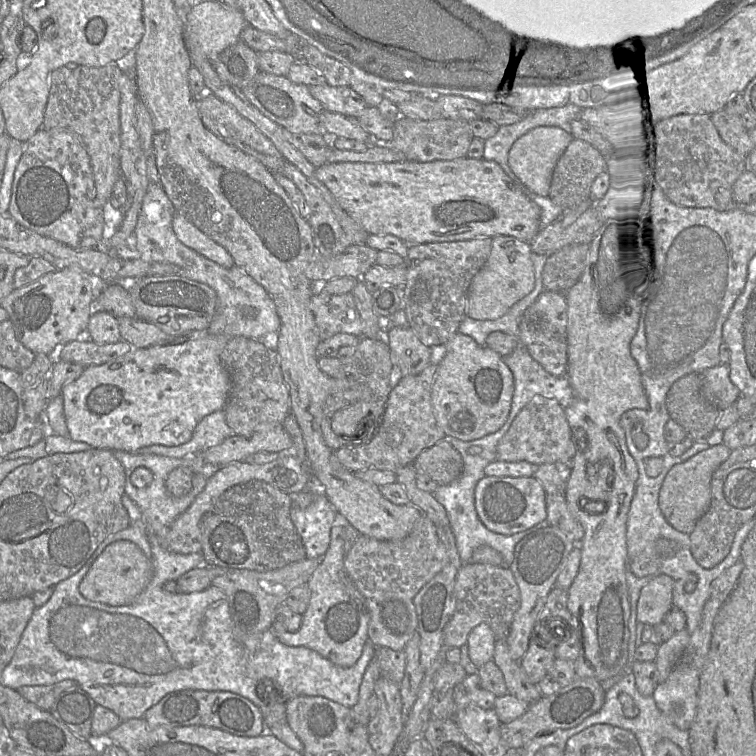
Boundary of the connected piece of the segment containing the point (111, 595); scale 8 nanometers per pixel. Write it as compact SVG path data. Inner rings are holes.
M116 541L108 545L94 561L79 584L80 594L89 601L108 606L132 603L149 585L153 577L153 564L133 542Z

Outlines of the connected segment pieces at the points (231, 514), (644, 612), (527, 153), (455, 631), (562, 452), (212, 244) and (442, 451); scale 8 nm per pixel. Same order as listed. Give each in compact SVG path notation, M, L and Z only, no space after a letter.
M263 481L230 487L200 521L204 565L266 572L303 560L306 550L291 520L291 508L289 494Z
M665 574L652 578L640 591L637 622L652 626L662 622L672 607L673 579Z
M546 126L534 128L520 137L508 154L508 164L519 178L520 185L537 195L548 196L556 164L573 139L570 133L559 127Z
M464 563L455 579L455 611L443 629L443 645L462 647L467 644L471 630L480 623L487 623L495 641L507 639L515 612L521 602L519 587L511 569L482 563Z
M535 395L514 418L508 431L496 447L500 461L527 461L534 465L557 461L572 461L576 448L565 409L554 398Z
M175 213L172 220L172 227L177 238L185 246L224 268L231 268L235 265L232 256L224 247L204 234L183 215Z
M445 438L423 450L413 461L416 474L425 474L440 485L456 480L463 471L460 453Z

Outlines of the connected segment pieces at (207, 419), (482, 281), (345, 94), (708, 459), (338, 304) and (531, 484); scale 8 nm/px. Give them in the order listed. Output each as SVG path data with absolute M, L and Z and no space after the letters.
M223 410L215 411L205 416L196 426L191 439L178 446L151 445L134 453L156 454L171 458L182 458L188 454L202 451L222 443L227 438L236 435L227 425Z
M511 235L492 237L489 257L474 276L468 289L467 315L478 320L496 319L532 291L535 270L530 243Z
M311 85L309 91L327 111L358 118L367 107L365 100L349 86Z
M723 444L715 445L675 464L668 471L659 491L659 508L673 528L688 535L693 531L697 521L709 508L712 475L730 452Z
M351 292L339 295L314 293L310 300L310 307L320 340L326 340L338 333L362 337L364 321Z
M484 476L474 490L477 515L490 531L512 535L537 525L547 518L545 490L534 477Z

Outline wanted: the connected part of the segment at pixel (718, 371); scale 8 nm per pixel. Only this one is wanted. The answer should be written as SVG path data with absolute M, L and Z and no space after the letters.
M718 364L702 373L702 390L705 398L719 410L734 404L741 396L731 382L727 364Z

